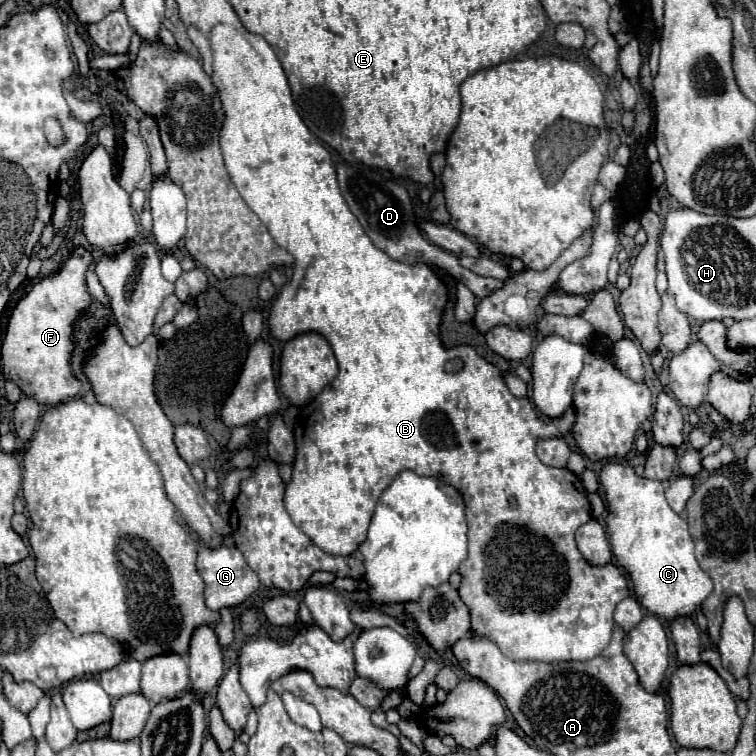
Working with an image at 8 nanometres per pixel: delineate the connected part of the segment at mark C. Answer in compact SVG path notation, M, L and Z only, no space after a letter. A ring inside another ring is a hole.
M607 461L599 473L599 481L603 481L601 487L607 499L607 511L609 511L607 533L609 533L613 555L617 563L629 573L641 605L649 609L653 615L665 617L669 621L679 615L691 615L693 611L697 611L697 607L713 591L713 583L695 559L695 545L691 541L687 521L681 515L677 515L667 503L663 483L657 479L639 477L629 463L621 463L621 461Z

